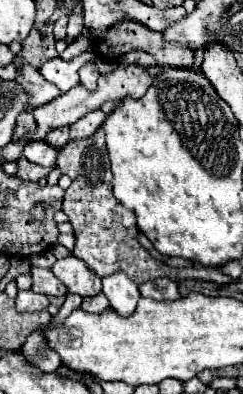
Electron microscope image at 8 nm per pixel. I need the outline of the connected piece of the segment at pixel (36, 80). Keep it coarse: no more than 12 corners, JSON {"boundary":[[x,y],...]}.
{"boundary":[[32,65],[18,69],[16,81],[30,93],[30,107],[60,95]]}

